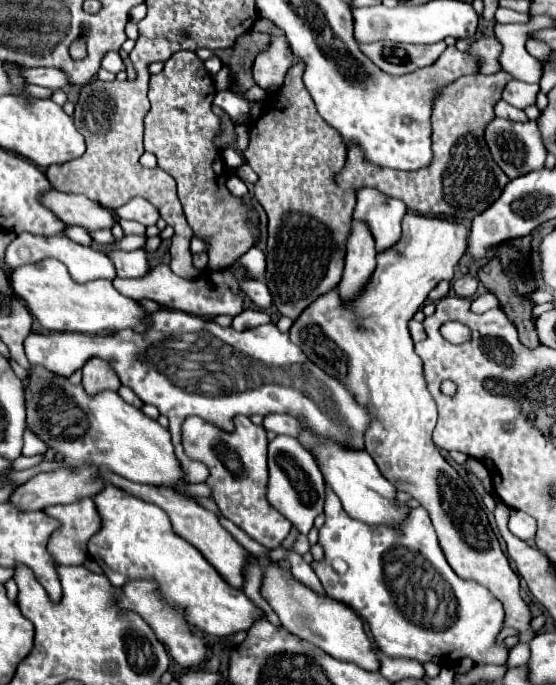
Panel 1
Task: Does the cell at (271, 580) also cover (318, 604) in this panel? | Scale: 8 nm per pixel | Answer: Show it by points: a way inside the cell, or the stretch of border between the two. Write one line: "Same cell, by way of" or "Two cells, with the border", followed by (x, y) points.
Same cell, by way of (292, 602)

